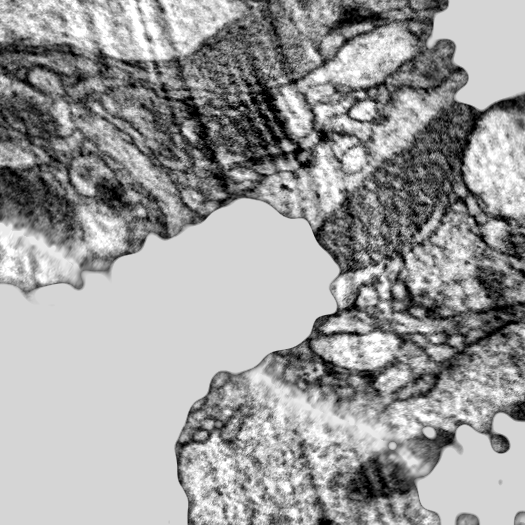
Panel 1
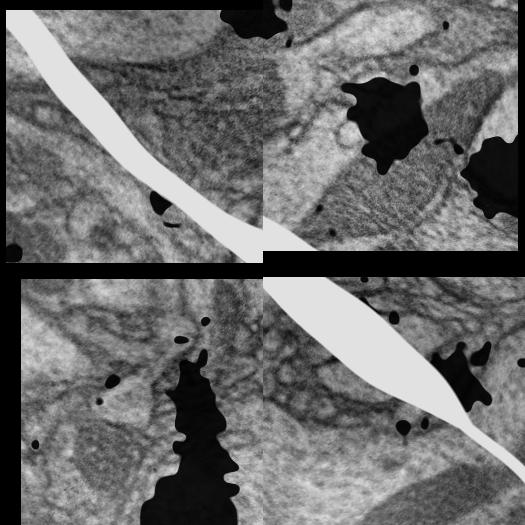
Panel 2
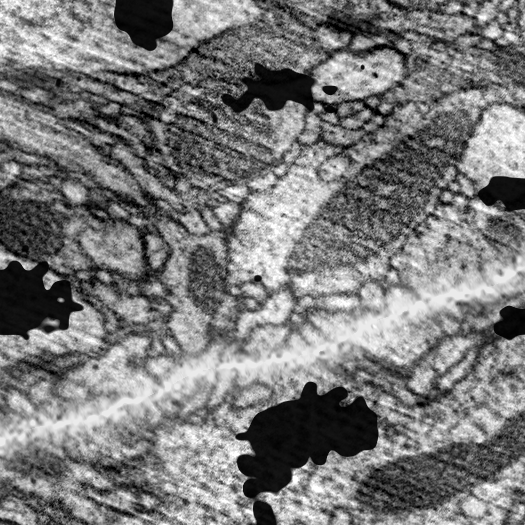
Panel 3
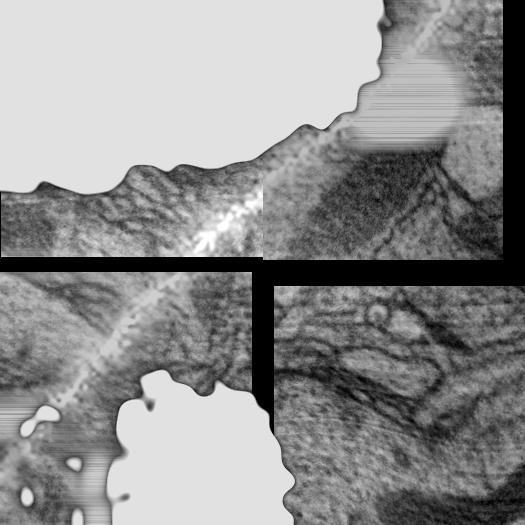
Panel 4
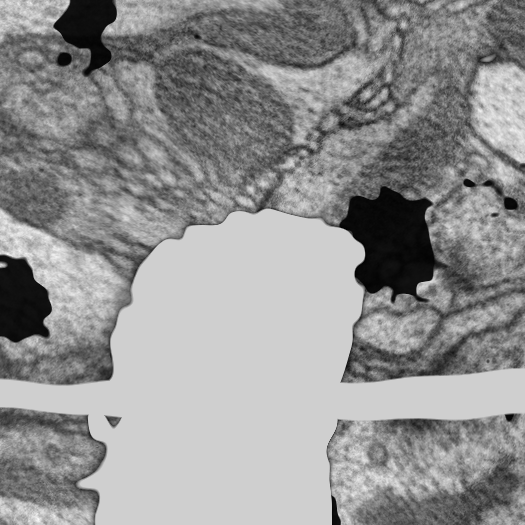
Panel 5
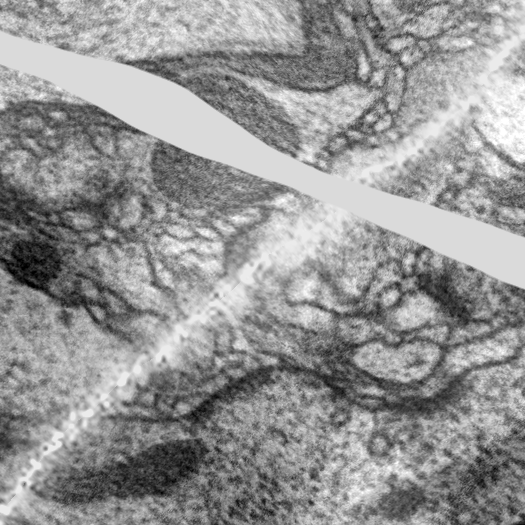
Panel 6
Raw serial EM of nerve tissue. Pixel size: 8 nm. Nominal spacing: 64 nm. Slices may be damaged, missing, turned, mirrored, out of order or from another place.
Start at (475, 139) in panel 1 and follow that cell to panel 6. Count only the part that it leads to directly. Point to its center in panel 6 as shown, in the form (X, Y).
(513, 118)

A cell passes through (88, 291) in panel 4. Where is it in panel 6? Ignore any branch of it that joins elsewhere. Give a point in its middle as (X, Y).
(86, 288)

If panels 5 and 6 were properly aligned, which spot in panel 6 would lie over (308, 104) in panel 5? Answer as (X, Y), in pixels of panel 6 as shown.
(316, 125)

